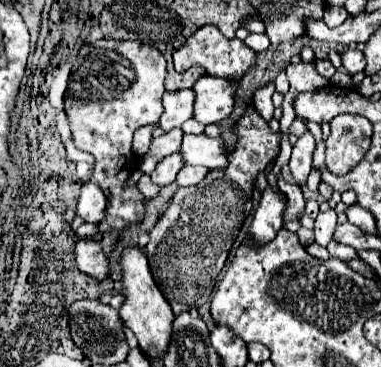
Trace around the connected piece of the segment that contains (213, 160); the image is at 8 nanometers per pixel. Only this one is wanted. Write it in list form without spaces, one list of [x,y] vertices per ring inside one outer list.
[[[185,135],[181,153],[187,165],[203,165],[207,169],[225,169],[227,167],[227,145],[221,137],[201,135]]]

